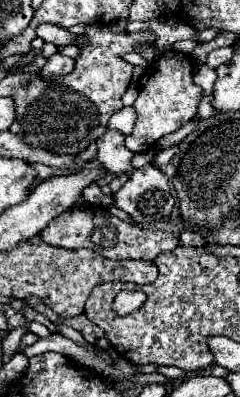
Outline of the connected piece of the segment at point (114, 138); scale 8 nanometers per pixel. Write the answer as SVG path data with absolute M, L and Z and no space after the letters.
M106 130L104 136L100 136L96 140L98 160L112 174L124 174L130 170L130 158L134 154L124 146L124 138L126 138L126 134L122 134L118 130Z

